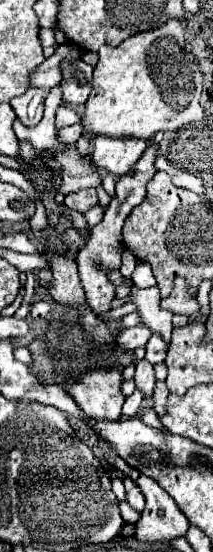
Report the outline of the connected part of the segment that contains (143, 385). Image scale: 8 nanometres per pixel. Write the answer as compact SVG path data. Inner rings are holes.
M138 361L136 363L136 373L134 373L134 381L136 381L136 389L144 393L144 399L152 397L152 389L154 389L154 367L148 361Z

